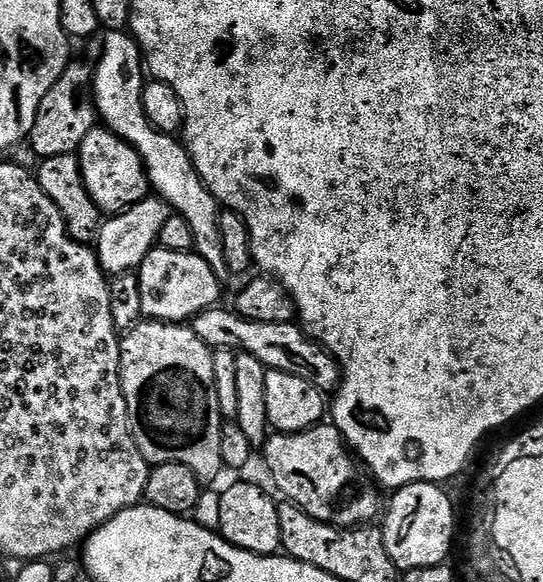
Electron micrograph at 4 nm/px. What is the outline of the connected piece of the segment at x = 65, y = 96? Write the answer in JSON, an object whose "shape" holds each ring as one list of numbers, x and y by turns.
{"shape":[[70,62,55,86,47,90,43,102,39,102,39,114,35,114,35,126,29,132,27,144,33,147,37,158,68,156,80,149,83,138,98,124,97,103,93,100,93,64]]}

